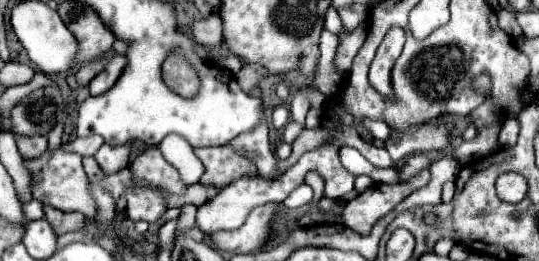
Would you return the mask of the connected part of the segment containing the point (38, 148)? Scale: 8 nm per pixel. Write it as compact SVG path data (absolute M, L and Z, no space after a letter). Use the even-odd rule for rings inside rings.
M40 134L26 136L26 138L16 136L16 142L24 160L34 160L46 152L46 136L40 136Z

